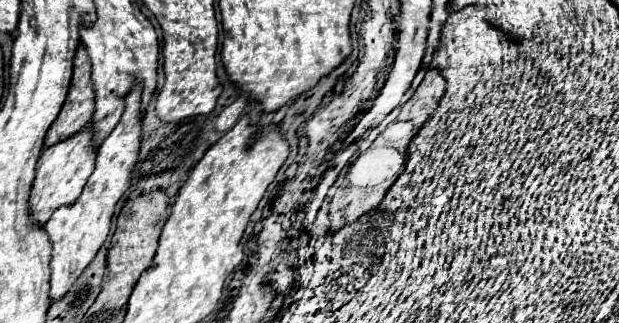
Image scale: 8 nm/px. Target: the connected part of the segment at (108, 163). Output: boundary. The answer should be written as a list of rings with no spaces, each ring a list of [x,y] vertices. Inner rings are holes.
[[[134,87],[130,91],[130,95],[126,97],[126,111],[124,111],[120,123],[98,149],[96,169],[90,175],[88,183],[84,185],[80,199],[74,205],[56,209],[54,215],[50,217],[50,221],[44,225],[44,229],[50,237],[50,243],[52,243],[52,261],[50,261],[50,269],[52,269],[50,299],[52,301],[62,299],[68,293],[68,289],[82,275],[82,271],[90,265],[90,261],[96,257],[98,249],[106,241],[114,207],[116,207],[118,199],[124,195],[124,191],[130,187],[130,173],[138,161],[140,139],[142,139],[140,89]]]

